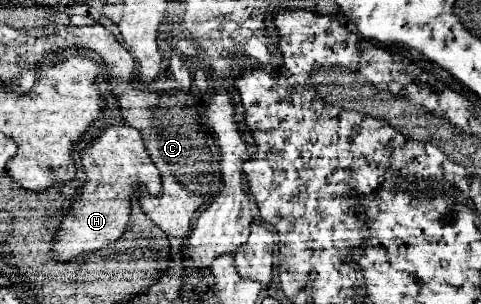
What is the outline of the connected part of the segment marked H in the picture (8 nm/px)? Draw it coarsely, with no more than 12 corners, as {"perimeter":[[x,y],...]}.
{"perimeter":[[132,126],[82,152],[86,182],[56,236],[56,260],[116,242],[132,194],[162,194]]}

